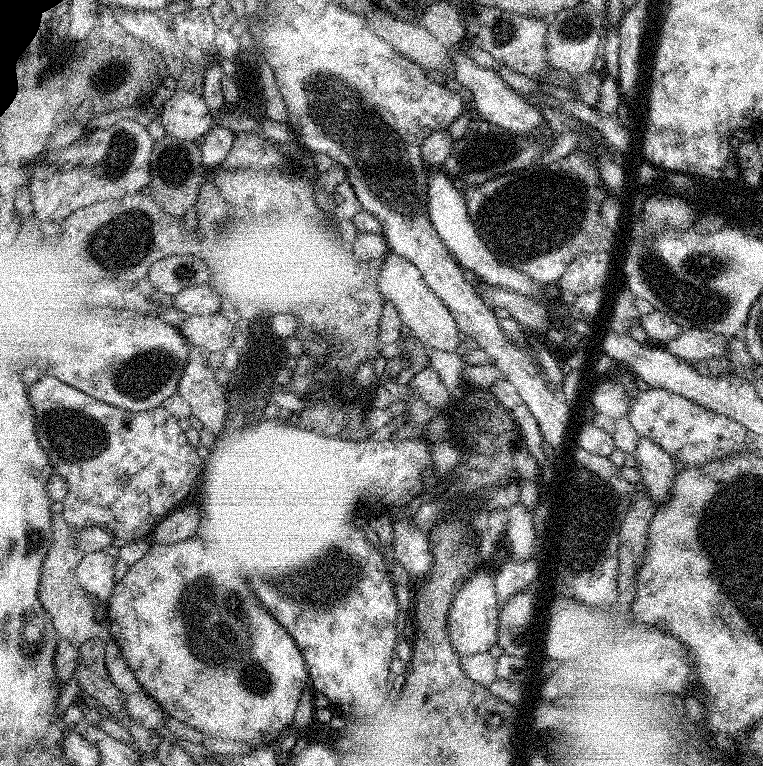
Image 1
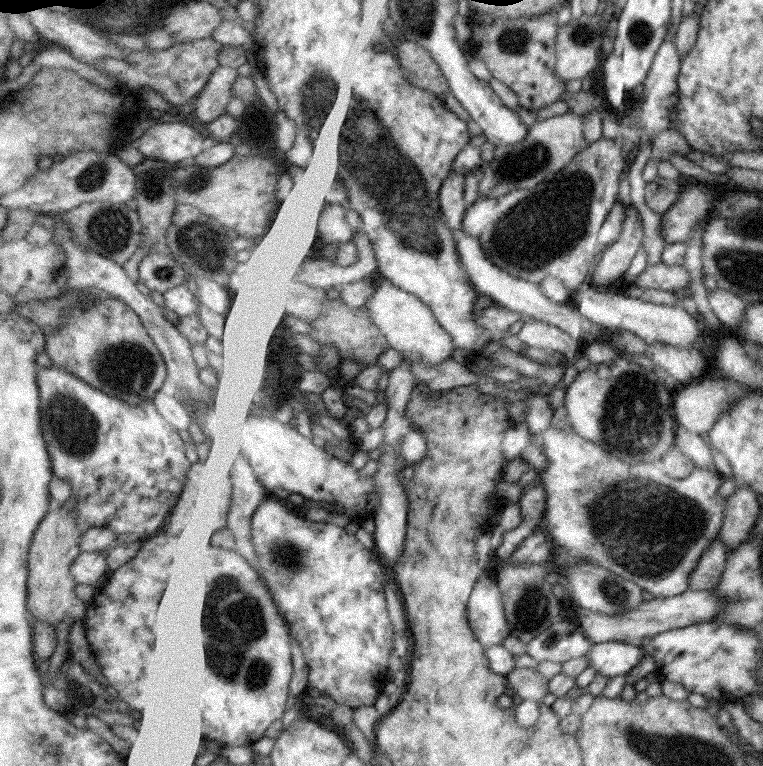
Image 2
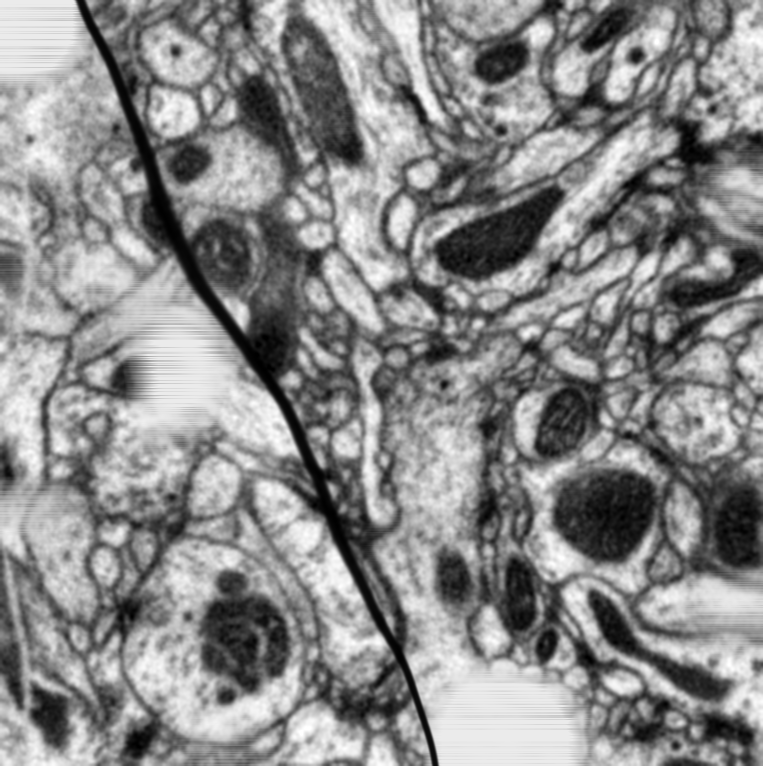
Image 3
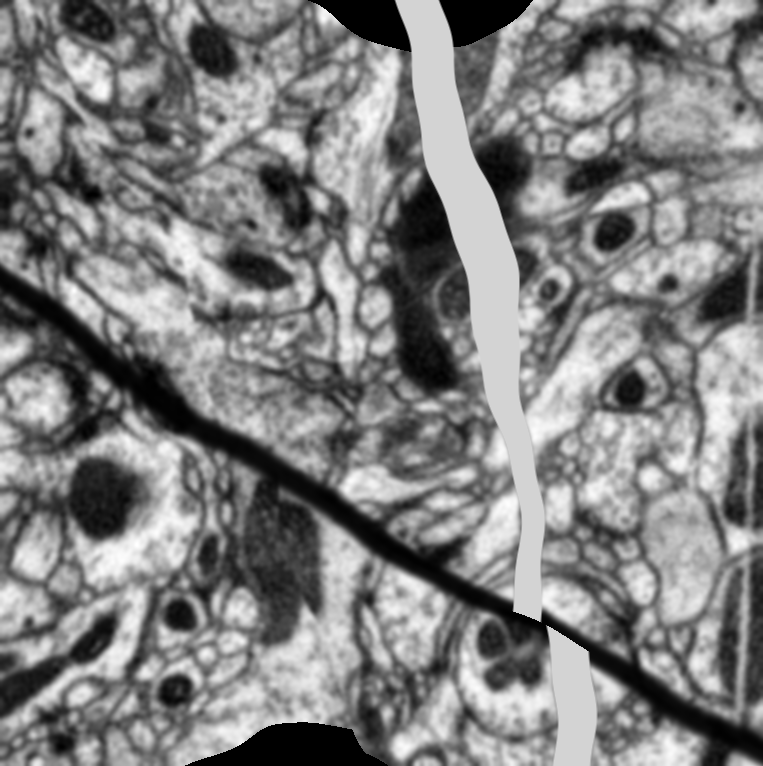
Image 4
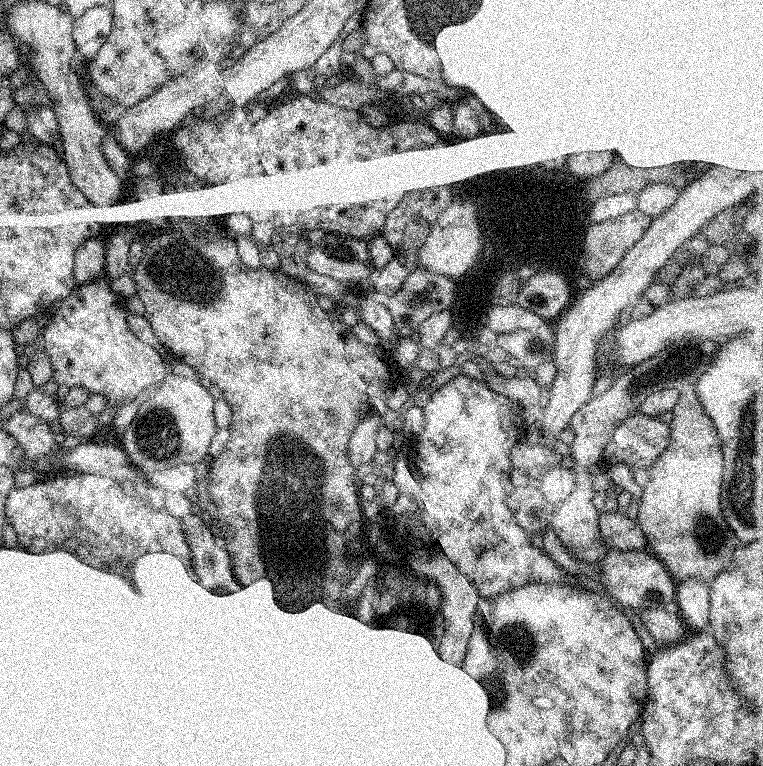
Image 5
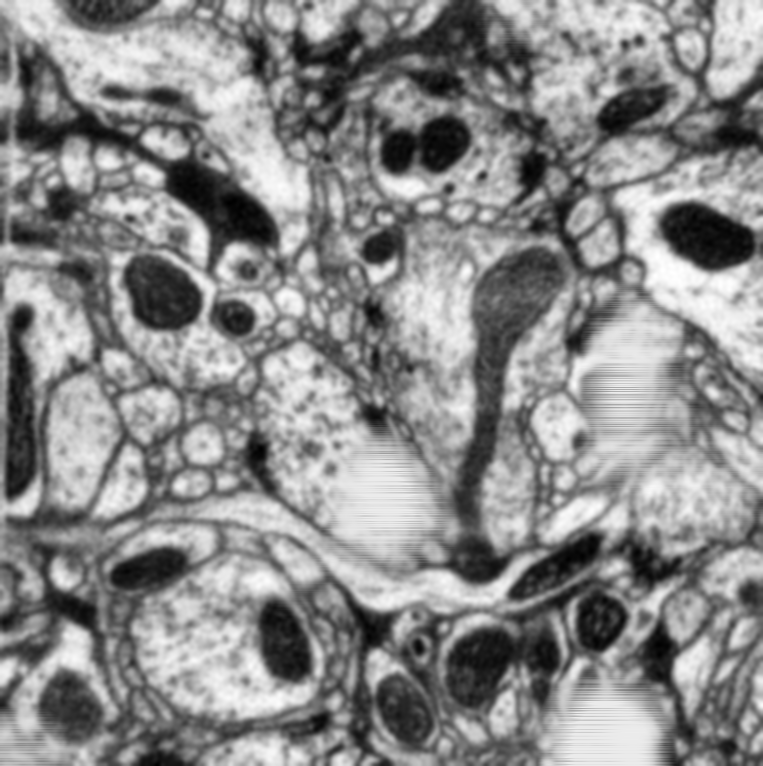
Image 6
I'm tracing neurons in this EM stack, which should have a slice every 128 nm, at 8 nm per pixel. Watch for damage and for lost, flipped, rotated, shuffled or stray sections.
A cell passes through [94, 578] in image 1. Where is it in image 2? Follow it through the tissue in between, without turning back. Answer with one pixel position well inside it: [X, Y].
[90, 567]

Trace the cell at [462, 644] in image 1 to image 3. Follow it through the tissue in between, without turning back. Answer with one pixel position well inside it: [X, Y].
[491, 632]

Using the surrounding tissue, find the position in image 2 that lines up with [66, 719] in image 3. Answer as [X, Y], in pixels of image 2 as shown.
[21, 683]

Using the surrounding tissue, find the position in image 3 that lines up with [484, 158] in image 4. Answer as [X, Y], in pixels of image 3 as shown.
[280, 118]

